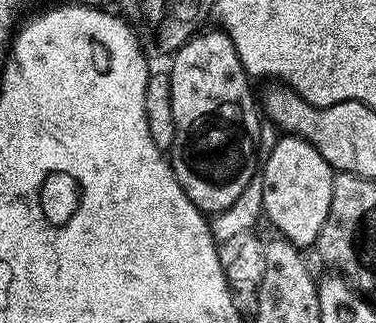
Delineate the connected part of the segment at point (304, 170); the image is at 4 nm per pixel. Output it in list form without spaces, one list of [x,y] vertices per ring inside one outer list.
[[[290,135],[280,136],[280,141],[271,149],[271,154],[266,154],[261,165],[261,180],[263,182],[263,217],[271,220],[276,225],[278,236],[284,237],[289,243],[296,245],[301,251],[306,250],[306,245],[314,246],[319,239],[319,232],[329,219],[329,203],[333,203],[333,179],[336,170],[320,155],[315,146],[305,139]]]

